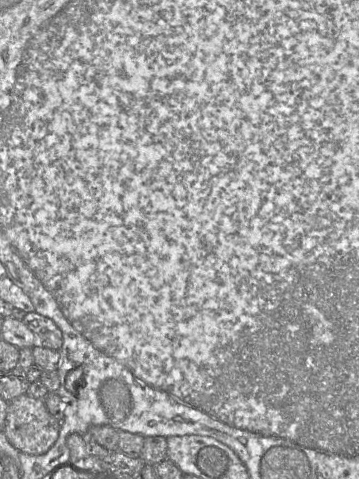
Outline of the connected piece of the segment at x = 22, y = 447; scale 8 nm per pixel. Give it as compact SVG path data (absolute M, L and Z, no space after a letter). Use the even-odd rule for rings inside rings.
M25 393L8 402L4 434L18 451L42 455L57 441L60 422L49 413L44 399Z

